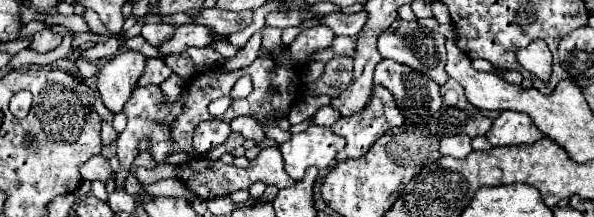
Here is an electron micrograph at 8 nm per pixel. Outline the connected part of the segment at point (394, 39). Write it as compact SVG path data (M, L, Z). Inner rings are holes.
M395 19L385 31L383 35L379 35L377 41L377 49L385 59L393 59L399 61L403 65L409 65L411 69L417 69L425 75L429 75L431 79L435 79L435 83L445 85L445 81L449 79L449 75L445 73L445 37L441 33L435 33L423 25L419 25L417 21L405 21L405 19Z

